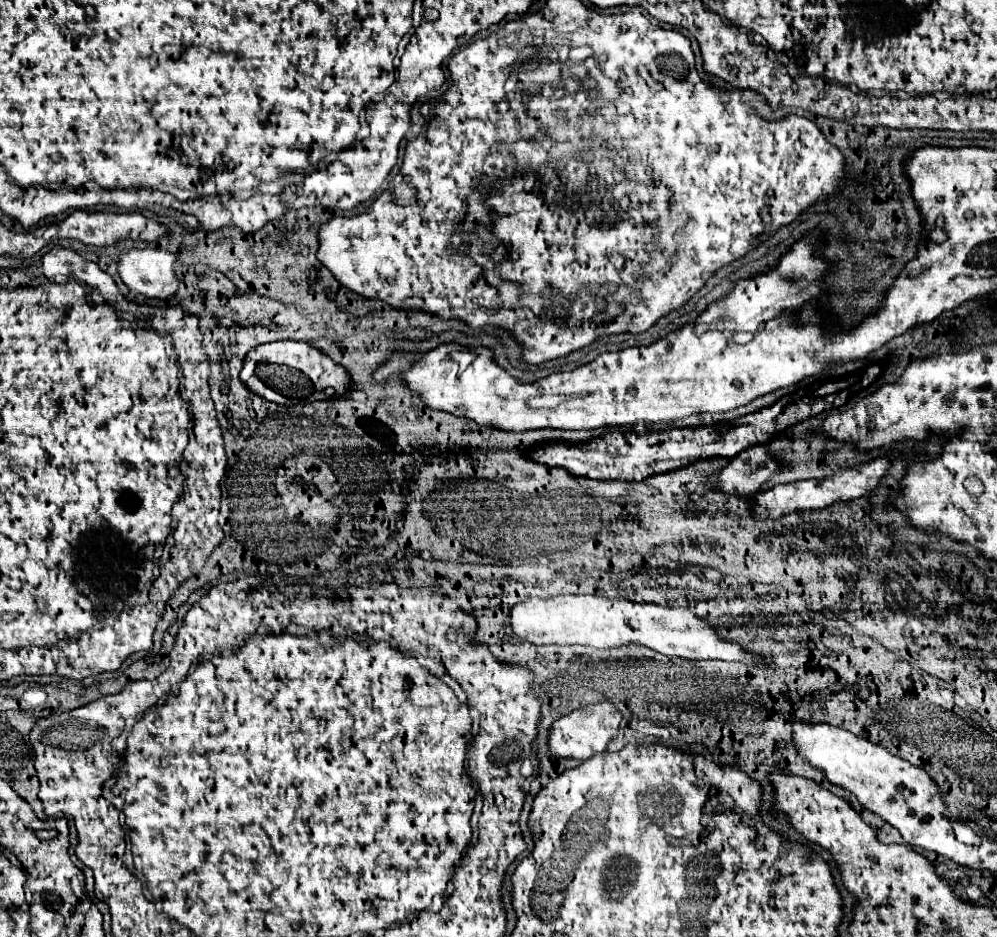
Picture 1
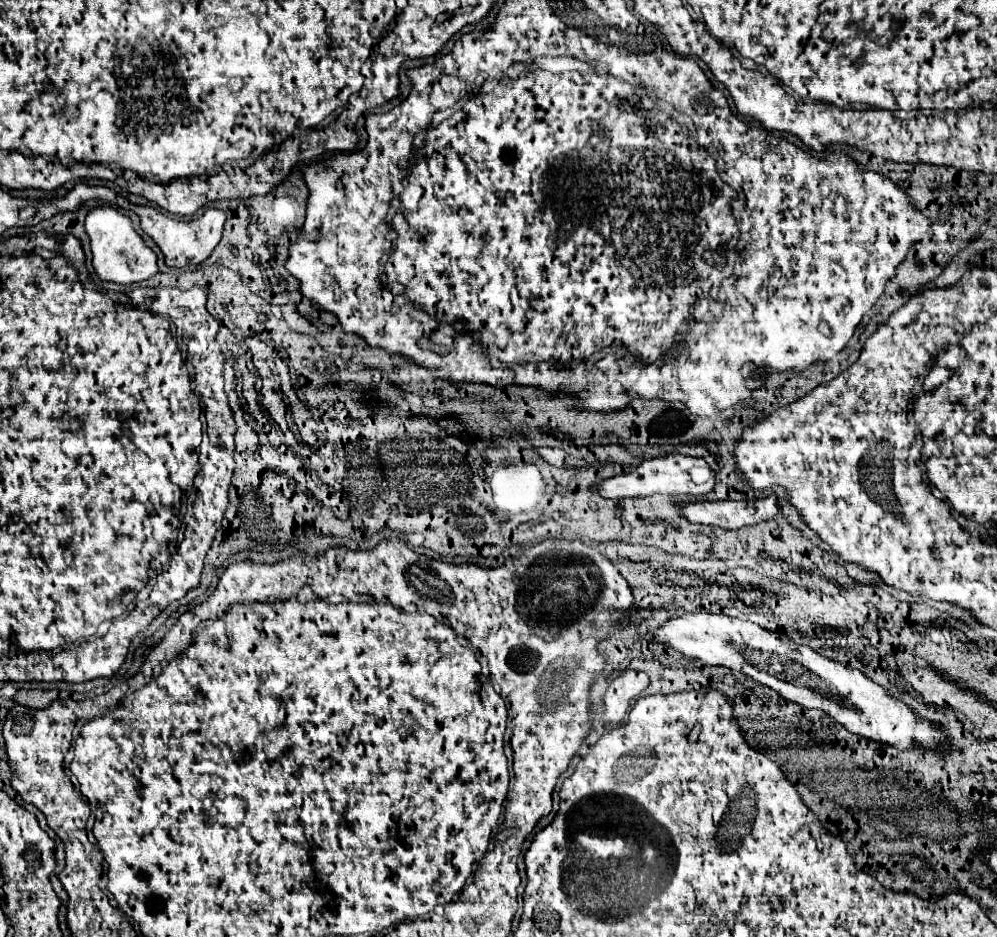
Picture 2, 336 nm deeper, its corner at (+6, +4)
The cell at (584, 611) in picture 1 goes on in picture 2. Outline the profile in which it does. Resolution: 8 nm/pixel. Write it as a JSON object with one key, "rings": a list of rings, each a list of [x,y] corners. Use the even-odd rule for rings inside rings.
{"rings":[[[705,611],[685,613],[681,617],[667,619],[655,631],[653,643],[661,643],[689,659],[701,661],[703,665],[723,665],[727,669],[741,671],[771,687],[787,701],[801,707],[823,709],[835,721],[861,737],[883,741],[899,749],[911,747],[913,743],[929,749],[941,749],[947,741],[943,731],[935,729],[927,719],[919,719],[905,703],[889,697],[859,669],[831,661],[813,649],[801,649],[801,645],[795,645],[787,637],[761,629],[751,621]]]}

